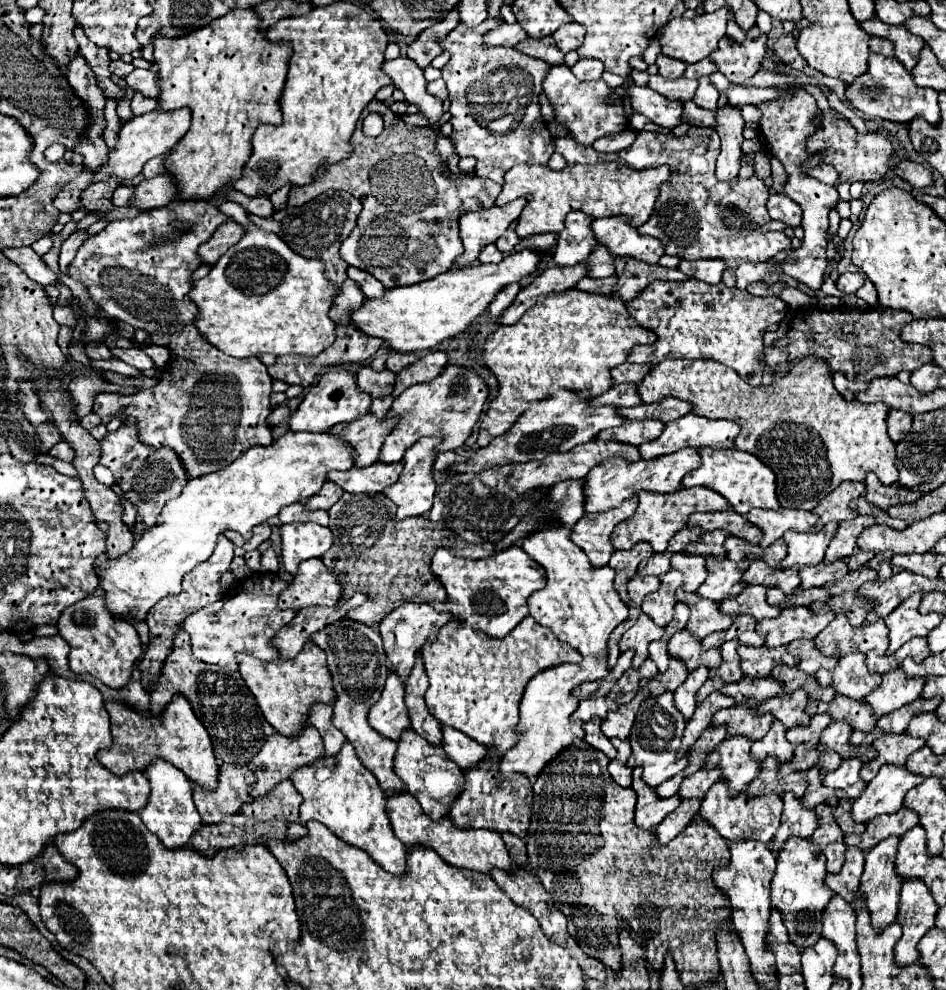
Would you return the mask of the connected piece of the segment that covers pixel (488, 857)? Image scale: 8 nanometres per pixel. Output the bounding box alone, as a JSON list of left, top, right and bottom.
[386,793,512,873]

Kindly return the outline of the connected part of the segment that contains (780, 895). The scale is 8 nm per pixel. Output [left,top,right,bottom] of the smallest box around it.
[772,837,834,949]

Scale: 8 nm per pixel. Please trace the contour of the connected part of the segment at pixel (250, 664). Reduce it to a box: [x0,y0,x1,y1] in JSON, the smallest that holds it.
[236,641,334,737]

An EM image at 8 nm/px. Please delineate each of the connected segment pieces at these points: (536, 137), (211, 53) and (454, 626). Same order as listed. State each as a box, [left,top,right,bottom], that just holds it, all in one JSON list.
[[438,17,554,185],[154,9,292,199],[422,615,582,753]]

